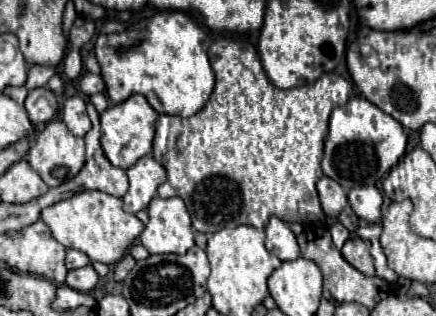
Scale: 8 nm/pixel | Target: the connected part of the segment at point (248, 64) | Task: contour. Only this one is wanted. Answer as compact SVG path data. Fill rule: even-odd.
M216 40L208 48L208 58L216 74L216 88L210 100L190 118L160 114L152 150L154 158L168 172L168 184L186 202L192 226L204 234L214 234L220 228L234 228L240 224L264 228L270 216L278 216L288 224L300 222L304 227L323 225L326 216L318 202L316 182L324 176L320 160L328 118L334 106L348 102L352 84L340 74L330 72L322 74L314 84L282 90L270 82L262 70L258 52L250 42Z

